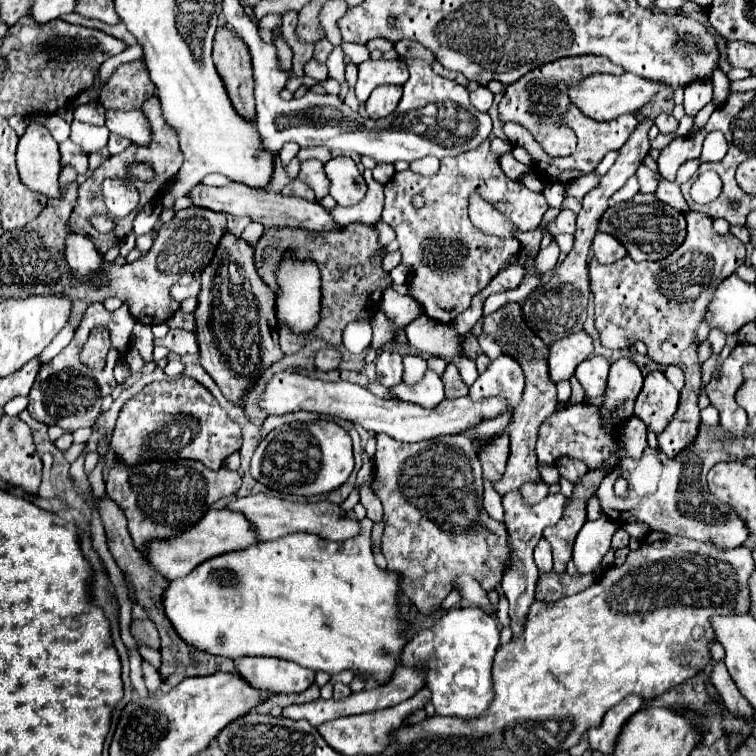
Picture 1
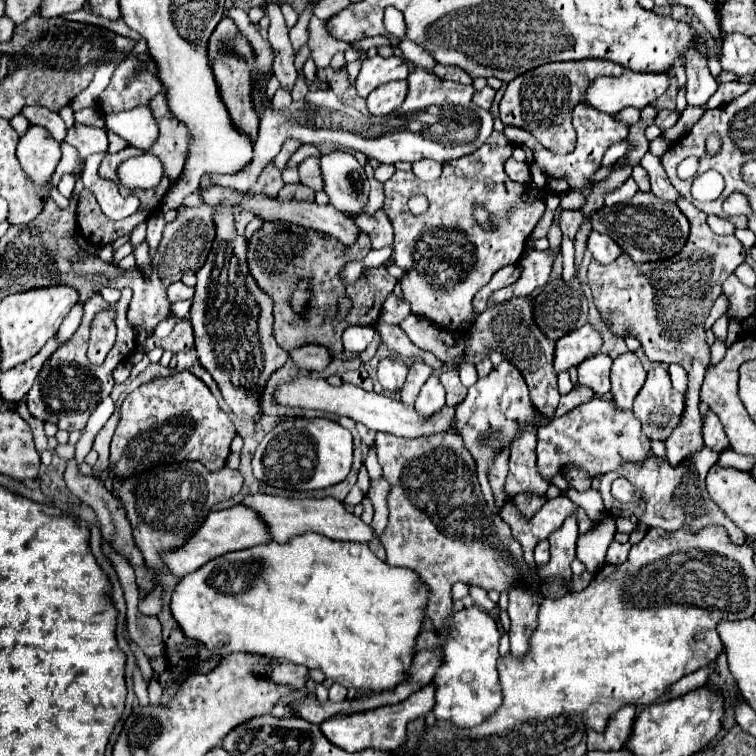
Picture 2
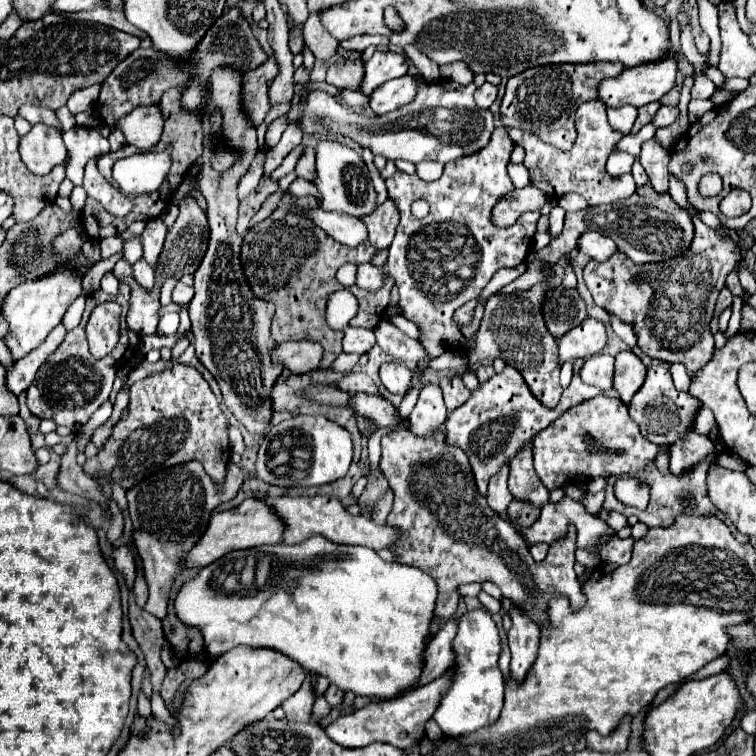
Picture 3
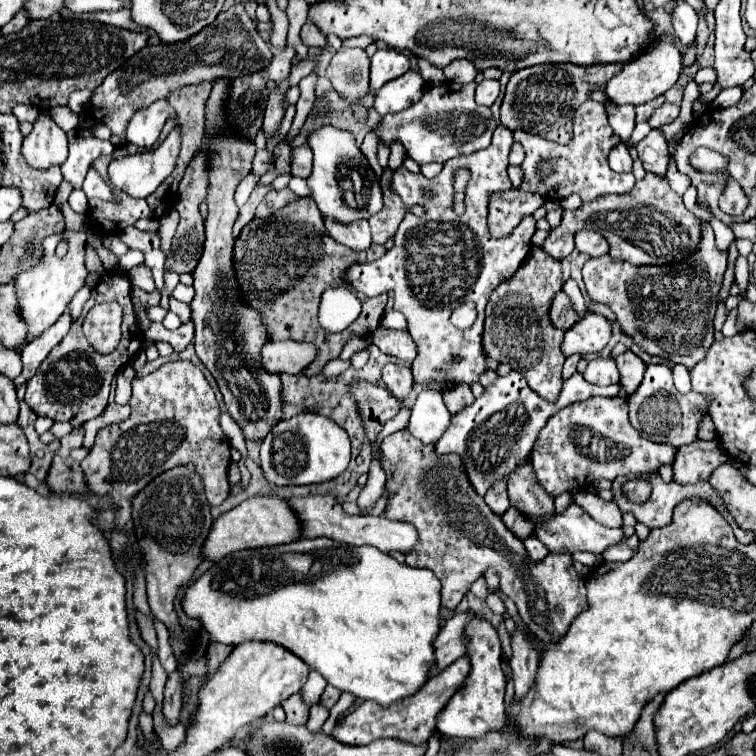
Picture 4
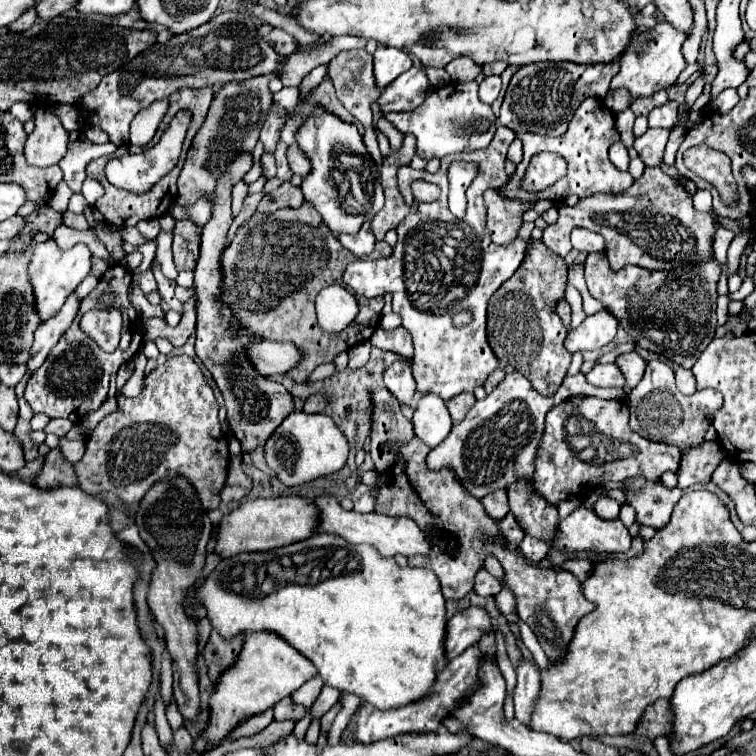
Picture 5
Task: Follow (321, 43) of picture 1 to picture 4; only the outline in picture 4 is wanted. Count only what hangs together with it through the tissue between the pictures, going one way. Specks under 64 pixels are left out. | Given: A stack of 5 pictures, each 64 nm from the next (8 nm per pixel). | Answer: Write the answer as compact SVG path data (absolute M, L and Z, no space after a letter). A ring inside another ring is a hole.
M304 24L300 30L300 38L310 48L324 48L326 46L326 36L314 24Z

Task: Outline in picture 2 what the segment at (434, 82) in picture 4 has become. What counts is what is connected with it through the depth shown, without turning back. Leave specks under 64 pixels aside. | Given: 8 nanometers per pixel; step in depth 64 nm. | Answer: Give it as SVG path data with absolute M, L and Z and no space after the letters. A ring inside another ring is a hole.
M404 38L404 40L400 42L400 50L402 50L402 56L404 56L408 62L412 62L414 66L424 68L428 74L434 74L436 62L432 60L432 56L430 56L424 48L420 48L418 44L414 44L414 42L410 42L408 38Z

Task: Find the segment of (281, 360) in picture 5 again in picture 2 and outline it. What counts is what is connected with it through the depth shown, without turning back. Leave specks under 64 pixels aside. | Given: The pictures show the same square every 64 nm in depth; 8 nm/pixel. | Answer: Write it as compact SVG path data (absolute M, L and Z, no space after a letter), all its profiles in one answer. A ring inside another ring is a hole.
M304 344L300 348L290 350L288 356L298 370L310 370L310 372L320 372L330 362L326 348L320 344Z

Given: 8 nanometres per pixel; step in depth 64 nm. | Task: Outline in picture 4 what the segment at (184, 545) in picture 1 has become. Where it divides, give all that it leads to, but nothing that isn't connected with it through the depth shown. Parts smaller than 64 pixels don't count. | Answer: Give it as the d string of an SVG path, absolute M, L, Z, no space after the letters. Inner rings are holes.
M254 496L214 520L212 532L208 534L208 540L204 542L204 558L212 562L220 562L224 556L238 550L280 546L280 544L294 542L300 536L302 536L302 522L296 510L292 508L292 504L288 504L288 498Z

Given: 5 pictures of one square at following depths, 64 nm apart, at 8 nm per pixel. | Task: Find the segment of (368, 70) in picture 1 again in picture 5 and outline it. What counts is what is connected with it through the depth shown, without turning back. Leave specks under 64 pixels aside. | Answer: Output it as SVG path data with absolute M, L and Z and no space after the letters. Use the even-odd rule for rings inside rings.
M378 48L374 52L374 76L380 88L386 88L412 66L412 58L396 48Z

